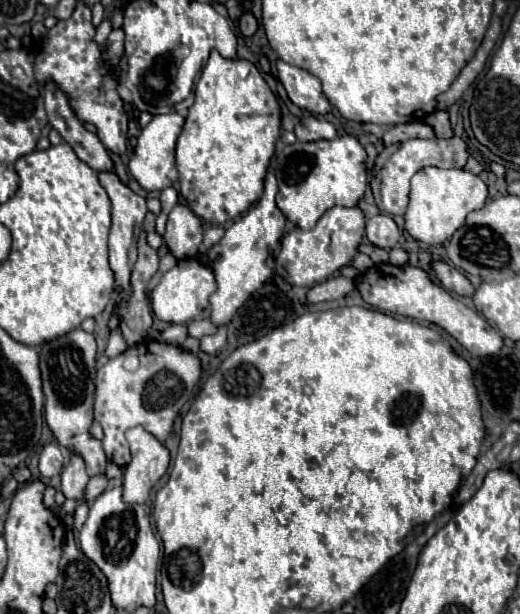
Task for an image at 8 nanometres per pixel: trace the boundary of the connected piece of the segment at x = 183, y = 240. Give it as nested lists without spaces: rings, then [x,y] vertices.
[[[176,205],[168,217],[164,241],[176,259],[192,259],[202,245],[200,219],[184,205]]]

